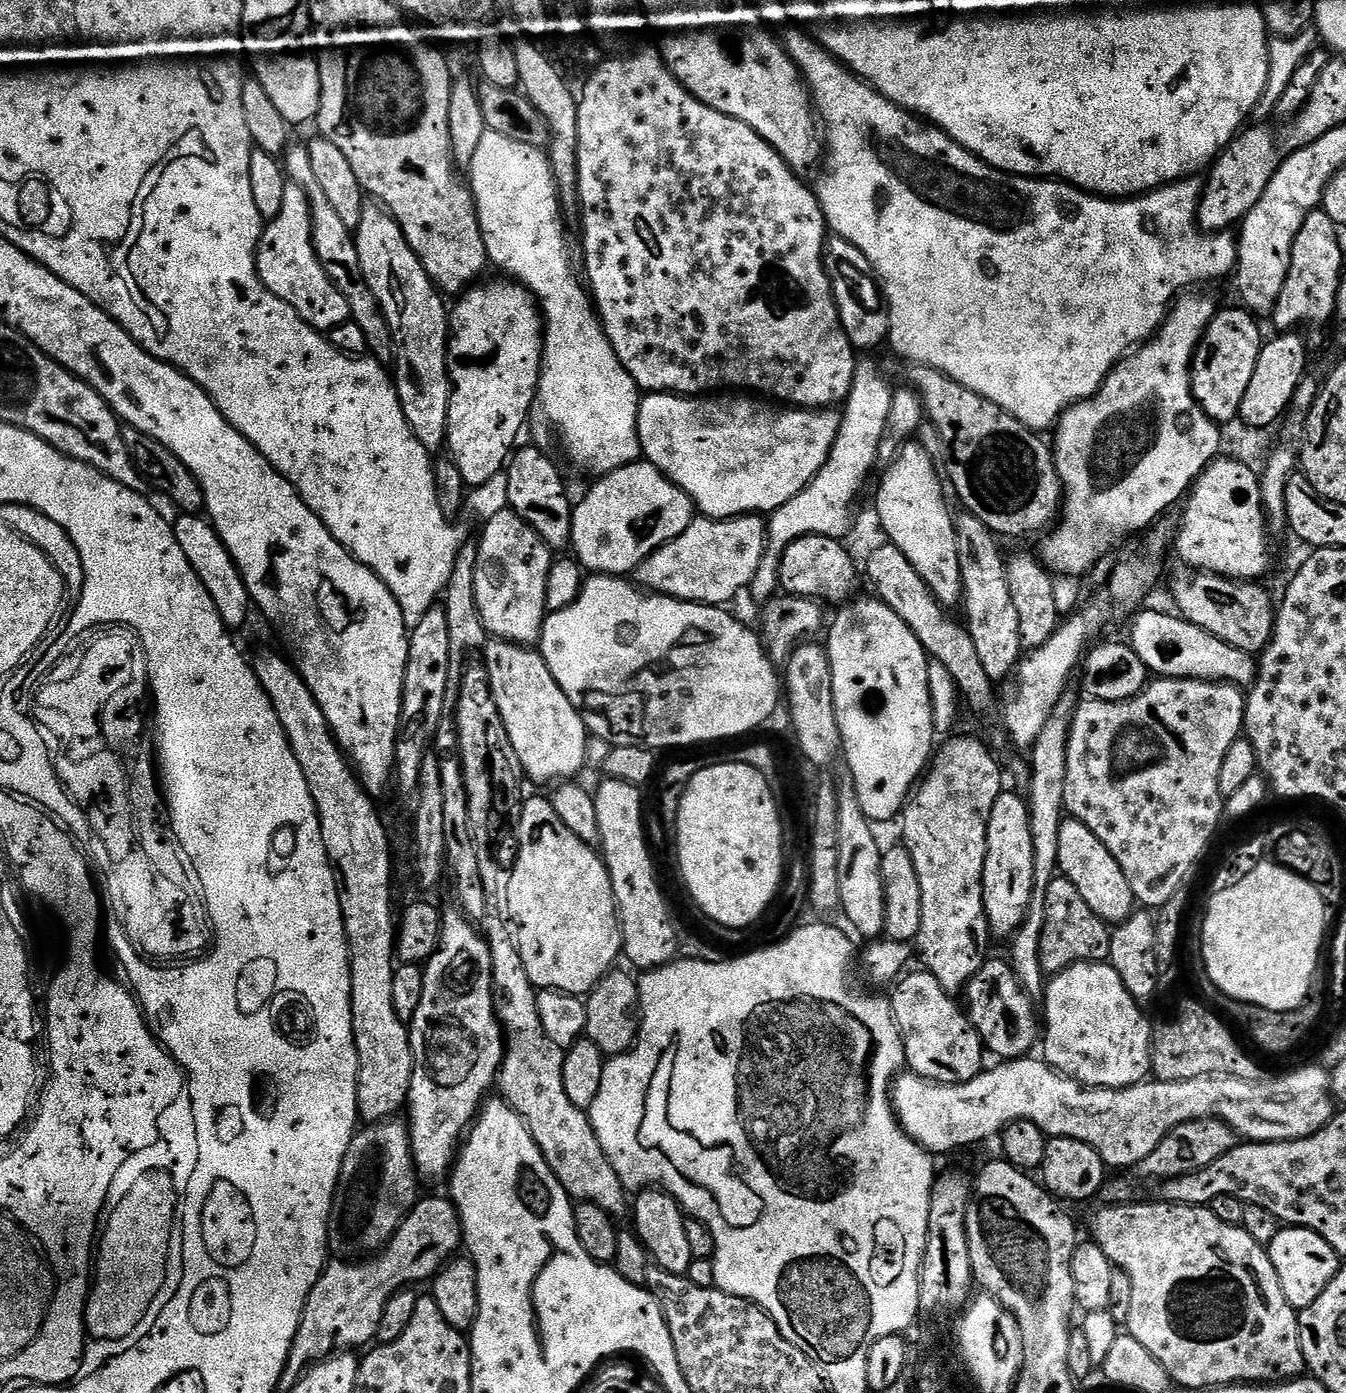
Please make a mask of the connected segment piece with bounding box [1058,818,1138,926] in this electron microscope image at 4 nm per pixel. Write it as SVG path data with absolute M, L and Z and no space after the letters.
M1065 818L1060 821L1058 830L1058 872L1078 889L1083 900L1110 926L1121 924L1128 919L1137 907L1136 896L1130 890L1130 882L1126 882L1126 874L1122 874L1122 866L1118 866L1114 854L1098 842L1094 830L1086 830L1082 822Z

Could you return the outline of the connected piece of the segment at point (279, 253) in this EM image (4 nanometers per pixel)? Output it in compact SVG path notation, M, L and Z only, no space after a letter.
M289 182L286 194L282 197L282 210L278 218L265 223L260 245L256 248L256 273L266 290L282 298L282 302L290 302L290 306L298 310L298 314L311 328L326 334L334 326L349 323L350 306L346 298L334 290L334 282L326 278L326 270L322 270L318 254L314 254L312 207L302 186Z

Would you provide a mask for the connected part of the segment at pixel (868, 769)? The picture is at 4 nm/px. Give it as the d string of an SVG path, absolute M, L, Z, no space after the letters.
M878 598L871 599L853 599L837 611L840 613L837 614L836 621L833 622L832 629L828 632L826 651L828 661L830 662L830 670L832 671L834 710L836 711L836 721L840 731L842 756L845 761L848 759L848 772L852 775L850 783L855 788L858 802L868 819L873 822L879 822L879 820L892 820L895 816L897 819L901 815L904 805L910 799L910 793L917 787L918 781L925 775L926 769L933 759L934 744L932 748L932 738L934 739L934 731L932 728L931 694L927 684L927 668L930 657L924 651L924 647L918 642L918 638L914 638L910 626L906 626L906 622L902 622L902 618L898 618L898 614L894 614L894 610L890 610L890 606L883 604Z

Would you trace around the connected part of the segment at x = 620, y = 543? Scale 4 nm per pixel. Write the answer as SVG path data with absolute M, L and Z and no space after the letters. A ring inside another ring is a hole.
M641 458L635 464L627 464L613 472L603 473L600 480L584 497L575 501L572 509L571 551L581 568L592 574L627 577L649 554L657 552L666 542L678 538L694 518L694 505L684 491L677 488L671 480Z

